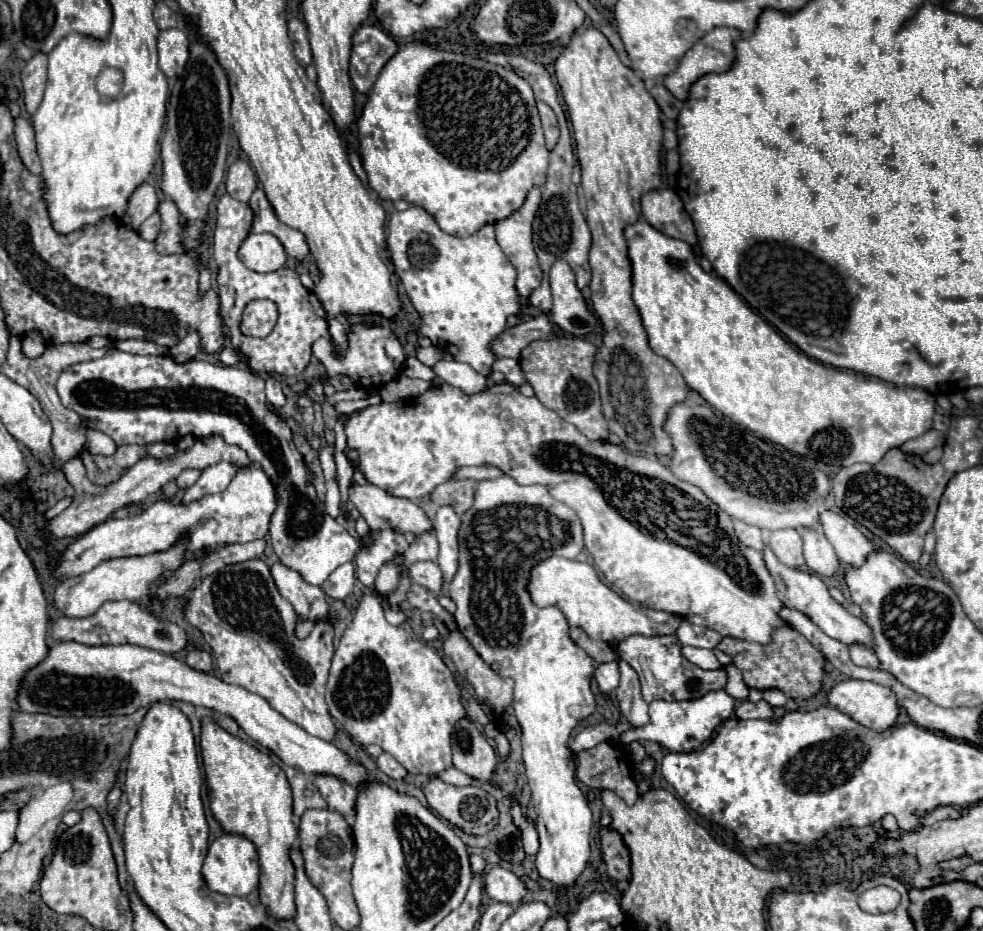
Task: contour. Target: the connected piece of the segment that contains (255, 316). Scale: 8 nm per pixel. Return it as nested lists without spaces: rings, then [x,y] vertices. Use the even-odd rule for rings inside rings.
[[[269,301],[249,303],[249,307],[245,307],[241,331],[245,335],[265,337],[273,329],[275,321],[277,321],[277,307],[275,307],[275,303],[269,303]]]

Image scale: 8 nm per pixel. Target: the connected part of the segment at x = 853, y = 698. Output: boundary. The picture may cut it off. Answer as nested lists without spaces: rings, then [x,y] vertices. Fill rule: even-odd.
[[[845,679],[831,687],[827,701],[831,707],[873,731],[889,729],[899,713],[893,691],[871,681]]]

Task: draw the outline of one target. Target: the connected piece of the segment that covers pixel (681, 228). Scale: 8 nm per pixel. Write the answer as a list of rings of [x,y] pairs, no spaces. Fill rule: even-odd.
[[[655,189],[641,195],[641,215],[663,235],[681,239],[695,247],[697,237],[689,213],[683,209],[679,195],[671,189]]]

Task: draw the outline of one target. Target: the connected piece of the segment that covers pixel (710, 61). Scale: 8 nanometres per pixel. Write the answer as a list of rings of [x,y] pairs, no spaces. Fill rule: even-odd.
[[[719,27],[719,29],[713,29],[709,33],[705,33],[679,61],[677,69],[671,73],[671,75],[665,75],[663,77],[663,85],[671,91],[671,95],[675,95],[679,101],[685,101],[687,95],[689,95],[689,87],[701,77],[701,75],[707,75],[707,73],[721,73],[721,71],[727,71],[735,59],[735,47],[733,43],[741,39],[741,33],[737,29],[729,29],[729,27]]]

